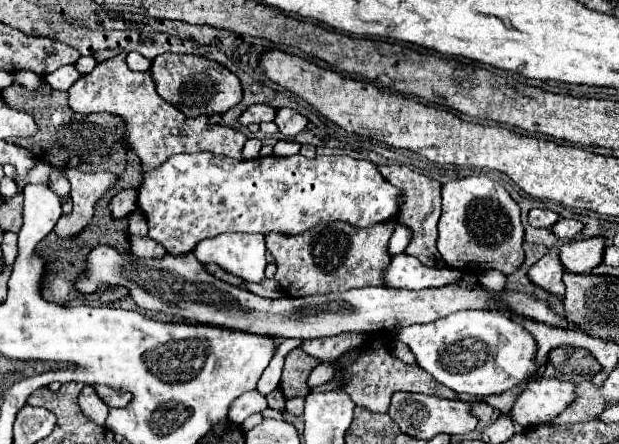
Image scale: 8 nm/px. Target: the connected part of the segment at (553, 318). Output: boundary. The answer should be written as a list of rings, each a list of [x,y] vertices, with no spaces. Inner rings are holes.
[[[99,244],[87,254],[87,266],[75,280],[75,290],[81,294],[93,294],[99,290],[109,290],[123,286],[135,304],[151,312],[167,312],[189,322],[215,324],[223,328],[235,328],[243,332],[265,332],[283,338],[325,338],[337,336],[341,332],[379,332],[393,330],[411,324],[427,324],[437,318],[449,316],[459,310],[499,310],[511,312],[521,318],[529,318],[553,328],[575,328],[575,324],[565,316],[555,312],[549,302],[535,298],[527,292],[511,290],[485,290],[469,286],[445,286],[427,290],[387,290],[379,288],[381,294],[375,298],[375,288],[357,288],[347,292],[329,292],[305,298],[261,298],[245,288],[237,288],[221,282],[205,270],[195,254],[163,258],[135,258],[133,254],[123,254],[113,246]]]

